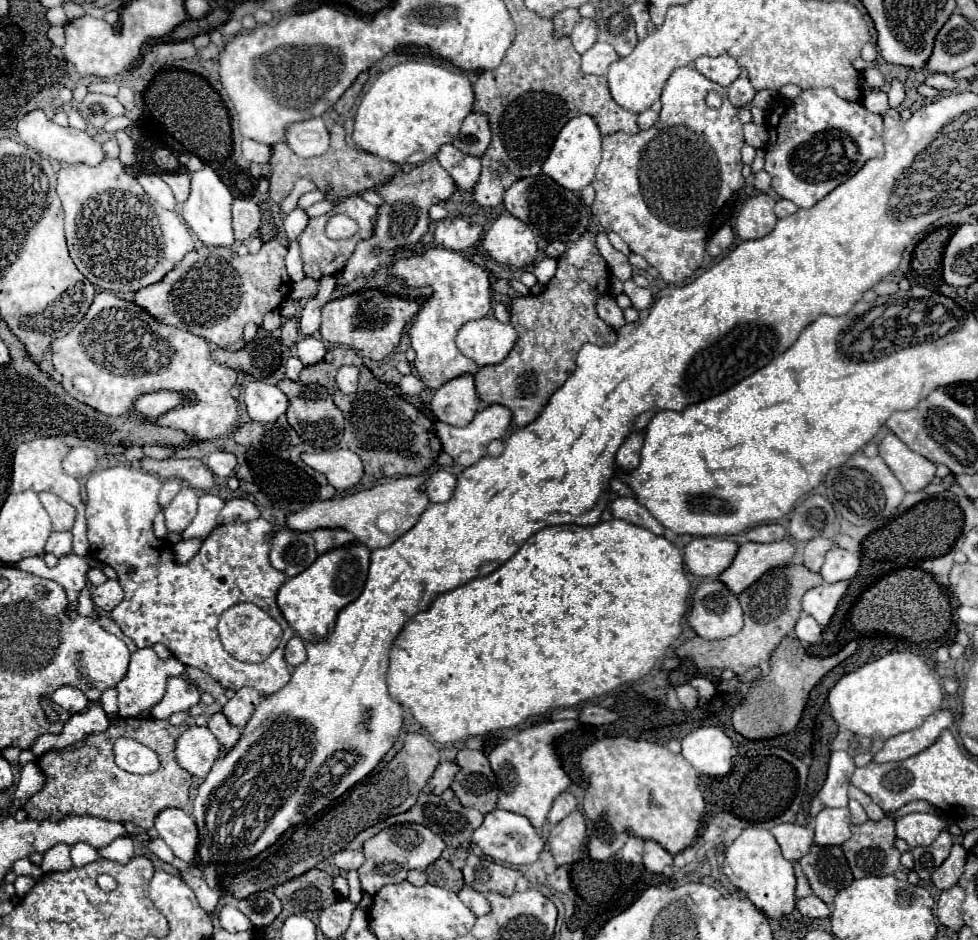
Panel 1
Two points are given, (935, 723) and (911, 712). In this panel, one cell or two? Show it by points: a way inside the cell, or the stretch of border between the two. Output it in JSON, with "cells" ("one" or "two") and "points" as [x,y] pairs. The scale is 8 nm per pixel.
{"cells":"two","points":[[885,741],[908,730],[919,728],[930,714],[940,710]]}

